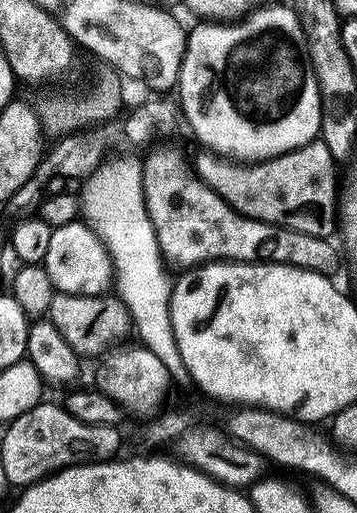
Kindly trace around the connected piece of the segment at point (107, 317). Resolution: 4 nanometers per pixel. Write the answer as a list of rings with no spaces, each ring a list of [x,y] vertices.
[[[111,293],[102,295],[52,294],[49,322],[61,333],[61,337],[65,337],[65,341],[69,341],[71,348],[80,357],[106,356],[112,349],[118,348],[122,344],[119,342],[127,334],[130,336],[133,331],[131,314],[127,311],[127,307],[122,299]]]

